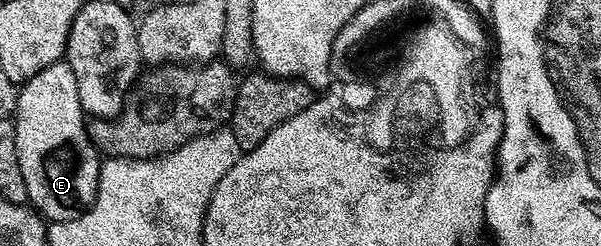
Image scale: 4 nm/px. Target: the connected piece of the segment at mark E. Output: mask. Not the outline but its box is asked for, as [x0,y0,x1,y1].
[16,60,102,222]

